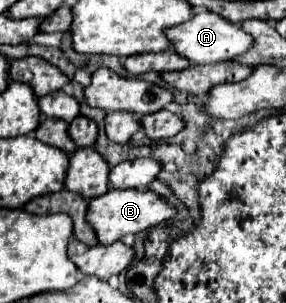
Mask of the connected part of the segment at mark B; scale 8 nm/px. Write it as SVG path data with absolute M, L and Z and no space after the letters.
M125 188L125 190L109 190L103 196L89 200L89 222L95 228L101 244L113 244L121 240L125 234L137 234L147 228L153 228L177 214L177 208L167 202L163 196L155 194L153 190L139 190L139 188Z

